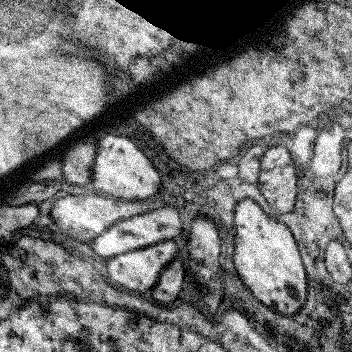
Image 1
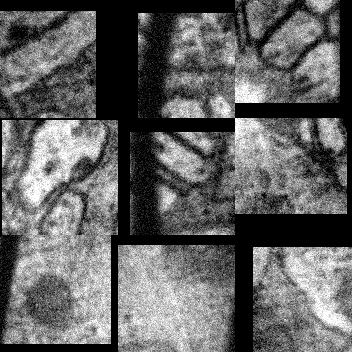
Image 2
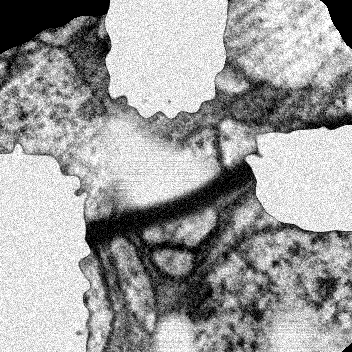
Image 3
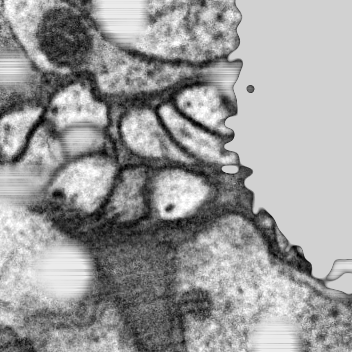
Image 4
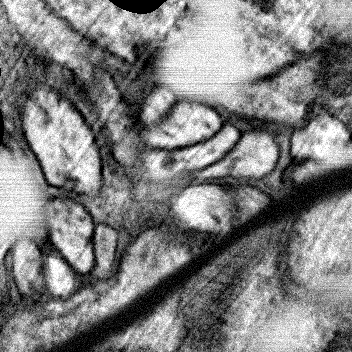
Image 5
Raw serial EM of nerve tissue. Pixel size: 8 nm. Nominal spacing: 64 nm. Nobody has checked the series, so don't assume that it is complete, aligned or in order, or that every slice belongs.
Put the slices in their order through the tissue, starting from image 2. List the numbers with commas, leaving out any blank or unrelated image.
2, 1, 4, 5, 3

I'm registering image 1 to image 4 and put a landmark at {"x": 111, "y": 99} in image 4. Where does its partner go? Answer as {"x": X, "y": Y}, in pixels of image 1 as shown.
{"x": 33, "y": 233}

